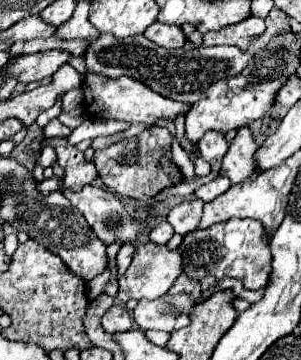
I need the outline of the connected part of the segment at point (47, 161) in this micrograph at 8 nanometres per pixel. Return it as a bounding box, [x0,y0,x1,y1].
[38,144,57,168]

